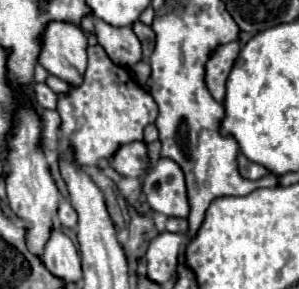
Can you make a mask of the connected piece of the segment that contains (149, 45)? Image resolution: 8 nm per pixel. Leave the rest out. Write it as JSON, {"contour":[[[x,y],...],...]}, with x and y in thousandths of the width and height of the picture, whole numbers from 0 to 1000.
{"contour":[[[465,69],[445,83],[445,111],[458,118],[458,131],[465,131],[472,159],[478,159],[478,208],[492,208],[505,194],[505,180],[512,180],[512,159],[518,159],[518,118],[512,118],[505,90],[485,90]]]}

